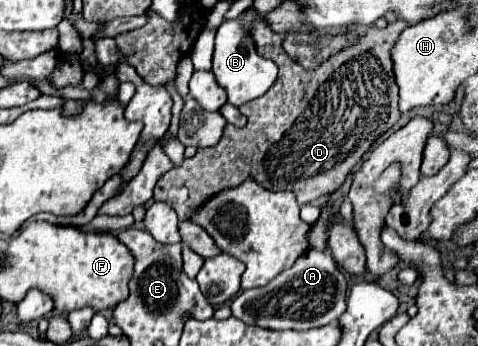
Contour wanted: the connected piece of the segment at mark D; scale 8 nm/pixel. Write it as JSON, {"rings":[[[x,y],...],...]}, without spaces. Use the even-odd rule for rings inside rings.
{"rings":[[[257,18],[255,22],[251,22],[251,24],[249,24],[249,32],[251,32],[251,36],[253,36],[253,40],[255,40],[257,54],[263,56],[263,58],[273,60],[273,62],[277,64],[277,68],[279,68],[277,82],[275,82],[263,96],[259,96],[259,98],[255,98],[255,100],[239,106],[241,114],[247,116],[247,124],[245,124],[243,128],[233,128],[231,124],[227,124],[227,126],[225,126],[225,132],[223,132],[223,136],[221,136],[221,140],[219,140],[219,144],[215,144],[215,146],[211,146],[211,148],[199,148],[193,158],[187,158],[187,160],[181,162],[181,166],[165,172],[165,174],[157,180],[157,184],[155,184],[155,196],[153,196],[153,198],[159,200],[159,202],[169,204],[169,206],[177,212],[179,220],[189,220],[211,196],[215,196],[215,194],[219,194],[219,192],[223,192],[223,190],[235,188],[235,186],[243,184],[247,178],[255,180],[257,184],[261,184],[261,186],[267,188],[267,190],[291,190],[291,192],[295,192],[297,202],[299,202],[301,206],[303,206],[303,204],[309,204],[309,202],[313,202],[313,200],[317,200],[317,198],[321,198],[321,196],[333,194],[333,192],[345,182],[345,178],[349,176],[349,172],[353,170],[353,166],[355,166],[355,164],[363,158],[363,154],[373,146],[373,142],[375,142],[383,132],[387,132],[387,130],[399,120],[399,116],[401,116],[401,112],[399,112],[399,96],[397,96],[397,90],[399,90],[399,88],[397,88],[397,84],[395,84],[395,74],[393,74],[393,68],[391,68],[389,48],[395,44],[395,40],[399,38],[399,34],[401,34],[405,28],[407,28],[407,24],[403,24],[403,22],[391,22],[387,28],[377,28],[377,26],[353,26],[355,36],[357,36],[357,42],[355,42],[351,48],[347,46],[347,48],[343,48],[341,52],[329,56],[329,58],[327,58],[325,62],[321,62],[317,68],[305,70],[301,64],[297,64],[297,62],[283,50],[283,46],[281,46],[281,44],[283,44],[283,34],[275,34],[275,32],[267,26],[267,22],[263,22],[261,18]],[[179,190],[187,190],[187,194],[181,196]]]}

